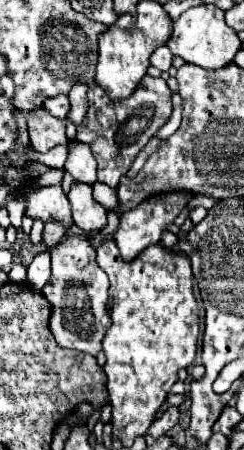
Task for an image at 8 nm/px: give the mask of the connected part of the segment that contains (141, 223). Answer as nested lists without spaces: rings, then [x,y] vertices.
[[[169,192],[169,194],[153,196],[153,198],[145,200],[145,202],[141,202],[137,208],[123,214],[121,222],[119,222],[119,230],[113,234],[113,240],[119,246],[121,258],[129,262],[129,260],[135,258],[135,254],[141,254],[149,244],[157,244],[161,240],[161,234],[173,224],[173,220],[187,206],[187,202],[189,202],[189,194]]]

